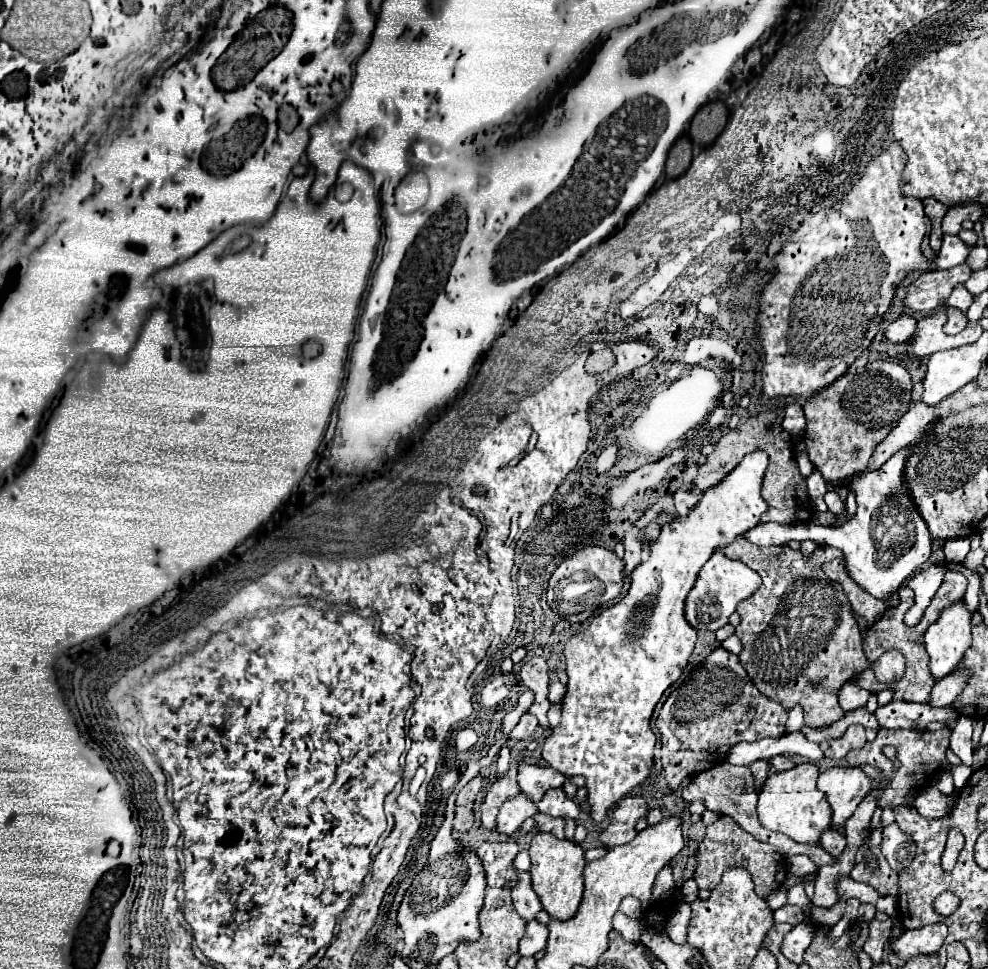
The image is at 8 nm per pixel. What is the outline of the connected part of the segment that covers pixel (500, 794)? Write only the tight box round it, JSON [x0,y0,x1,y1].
[480,767,520,831]

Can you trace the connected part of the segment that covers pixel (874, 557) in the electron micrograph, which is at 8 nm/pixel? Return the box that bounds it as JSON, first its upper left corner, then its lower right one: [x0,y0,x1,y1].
[744,449,932,603]

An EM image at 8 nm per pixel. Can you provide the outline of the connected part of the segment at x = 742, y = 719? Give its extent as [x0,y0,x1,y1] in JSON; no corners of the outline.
[656,647,786,789]

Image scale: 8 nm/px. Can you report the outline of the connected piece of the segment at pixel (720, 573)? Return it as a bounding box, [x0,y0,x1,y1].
[686,551,760,631]

